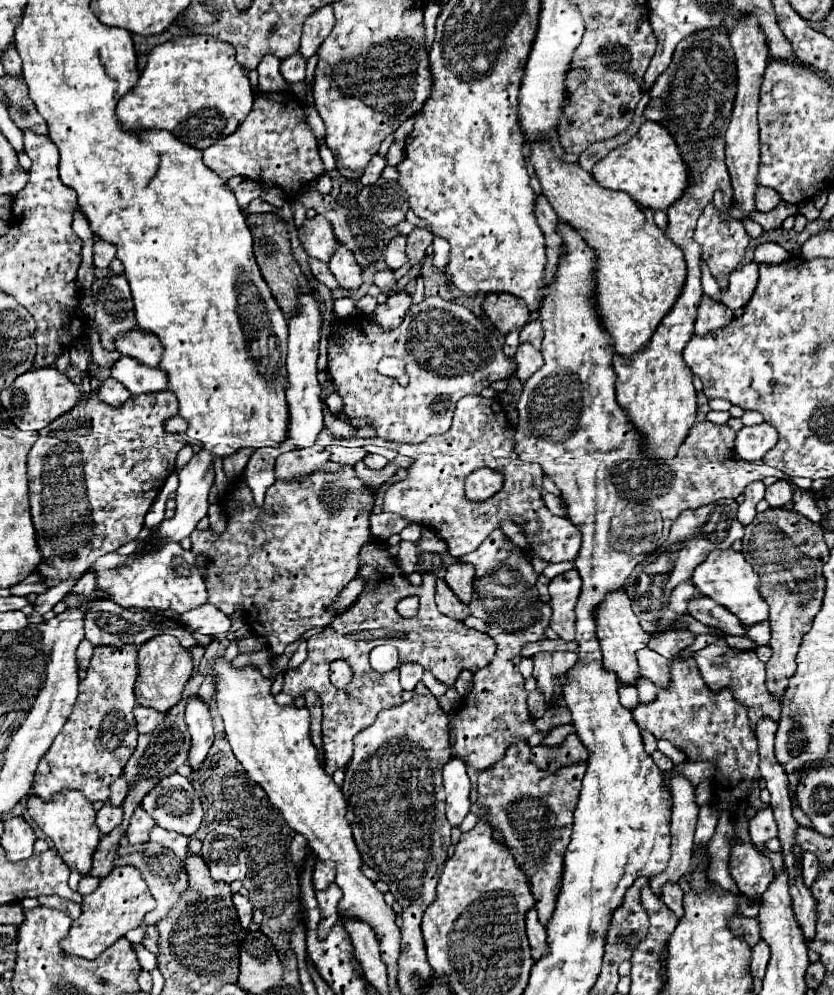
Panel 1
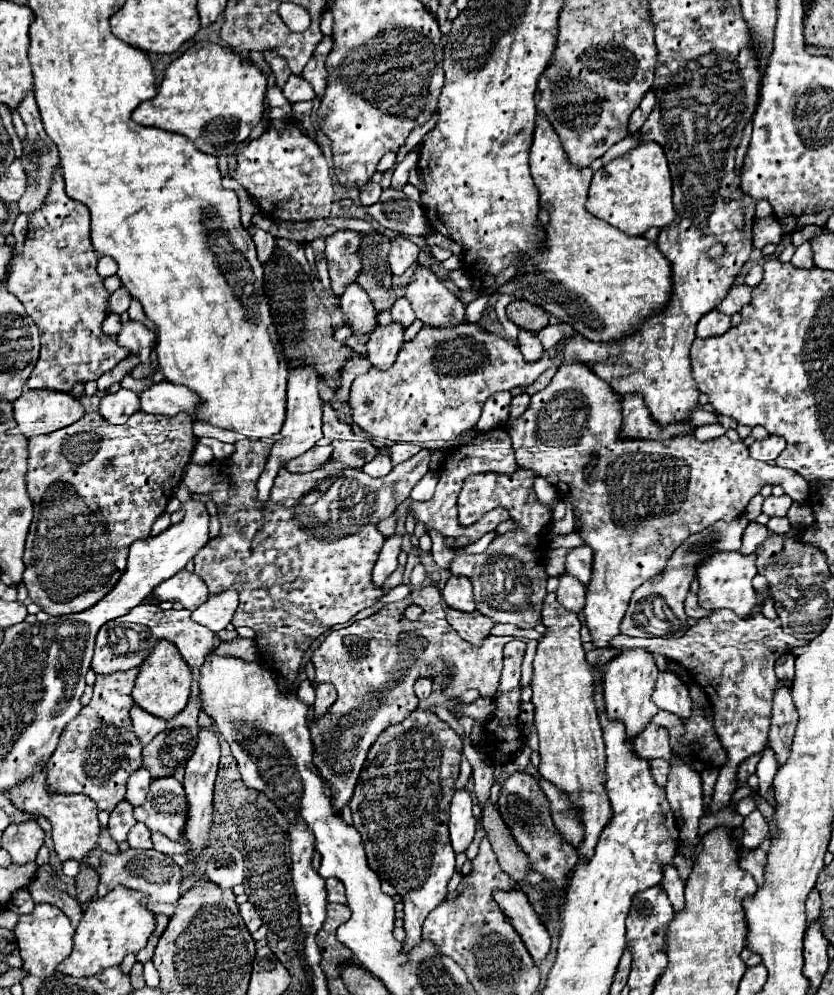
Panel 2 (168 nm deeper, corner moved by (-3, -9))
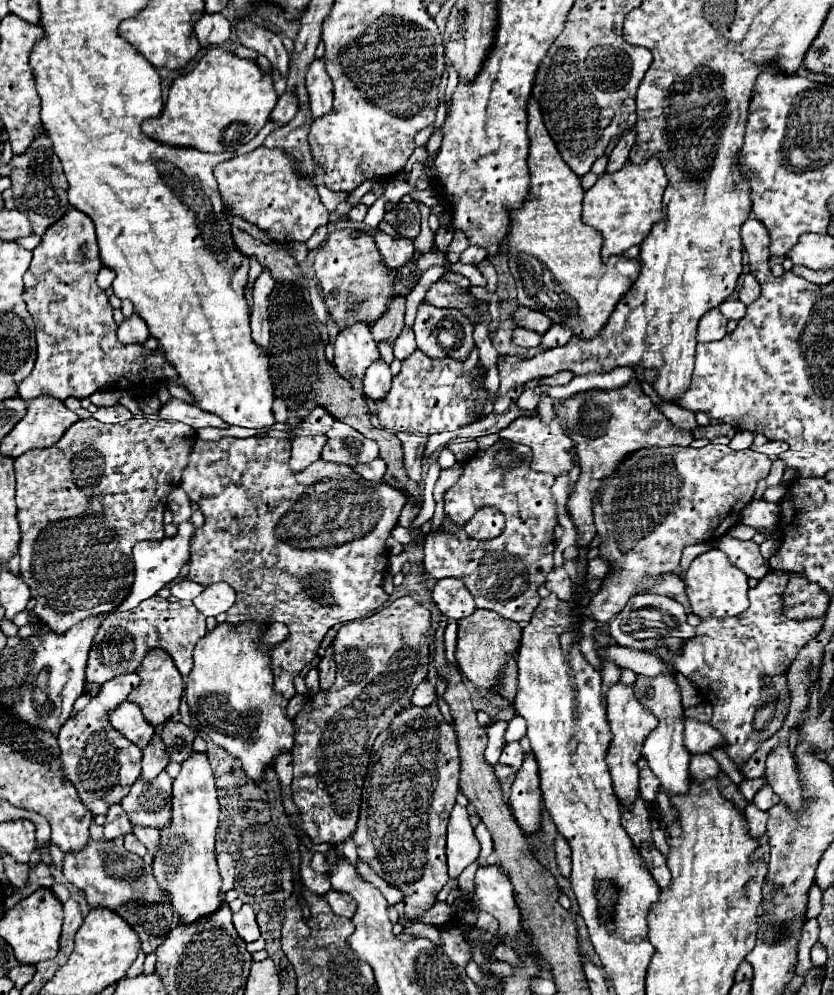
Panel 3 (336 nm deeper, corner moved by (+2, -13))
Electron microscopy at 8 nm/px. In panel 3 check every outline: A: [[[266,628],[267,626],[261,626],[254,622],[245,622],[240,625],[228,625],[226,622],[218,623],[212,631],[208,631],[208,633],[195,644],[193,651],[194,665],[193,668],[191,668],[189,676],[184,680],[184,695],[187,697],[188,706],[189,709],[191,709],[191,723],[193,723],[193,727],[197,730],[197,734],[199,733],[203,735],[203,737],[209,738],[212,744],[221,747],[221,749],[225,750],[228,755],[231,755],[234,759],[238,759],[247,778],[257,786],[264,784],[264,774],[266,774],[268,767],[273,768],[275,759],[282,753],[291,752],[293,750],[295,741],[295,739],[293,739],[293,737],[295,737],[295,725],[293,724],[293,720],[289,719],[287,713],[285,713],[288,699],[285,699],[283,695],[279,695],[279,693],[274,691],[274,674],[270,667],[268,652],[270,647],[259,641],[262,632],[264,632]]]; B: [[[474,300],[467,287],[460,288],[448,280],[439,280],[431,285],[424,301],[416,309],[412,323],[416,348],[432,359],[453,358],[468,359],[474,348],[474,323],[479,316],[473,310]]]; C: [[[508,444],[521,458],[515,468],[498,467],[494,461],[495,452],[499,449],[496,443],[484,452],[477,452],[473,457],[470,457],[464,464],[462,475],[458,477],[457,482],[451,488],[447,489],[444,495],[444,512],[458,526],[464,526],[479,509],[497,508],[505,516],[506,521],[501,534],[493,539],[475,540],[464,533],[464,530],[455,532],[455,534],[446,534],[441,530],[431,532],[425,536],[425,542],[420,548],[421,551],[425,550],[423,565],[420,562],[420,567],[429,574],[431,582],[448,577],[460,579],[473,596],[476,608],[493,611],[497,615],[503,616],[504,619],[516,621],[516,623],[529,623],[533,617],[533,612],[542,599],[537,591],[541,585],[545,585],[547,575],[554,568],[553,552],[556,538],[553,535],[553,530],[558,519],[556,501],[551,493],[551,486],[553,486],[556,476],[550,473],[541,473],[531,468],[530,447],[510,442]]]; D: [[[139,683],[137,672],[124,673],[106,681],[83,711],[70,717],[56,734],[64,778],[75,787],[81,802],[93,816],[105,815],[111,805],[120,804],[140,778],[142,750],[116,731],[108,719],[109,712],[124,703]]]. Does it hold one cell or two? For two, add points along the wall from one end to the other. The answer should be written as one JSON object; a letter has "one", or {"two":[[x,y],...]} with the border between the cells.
{"A":"one","B":{"two":[[424,301],[440,307],[455,307],[473,323]]},"C":"one","D":"one"}

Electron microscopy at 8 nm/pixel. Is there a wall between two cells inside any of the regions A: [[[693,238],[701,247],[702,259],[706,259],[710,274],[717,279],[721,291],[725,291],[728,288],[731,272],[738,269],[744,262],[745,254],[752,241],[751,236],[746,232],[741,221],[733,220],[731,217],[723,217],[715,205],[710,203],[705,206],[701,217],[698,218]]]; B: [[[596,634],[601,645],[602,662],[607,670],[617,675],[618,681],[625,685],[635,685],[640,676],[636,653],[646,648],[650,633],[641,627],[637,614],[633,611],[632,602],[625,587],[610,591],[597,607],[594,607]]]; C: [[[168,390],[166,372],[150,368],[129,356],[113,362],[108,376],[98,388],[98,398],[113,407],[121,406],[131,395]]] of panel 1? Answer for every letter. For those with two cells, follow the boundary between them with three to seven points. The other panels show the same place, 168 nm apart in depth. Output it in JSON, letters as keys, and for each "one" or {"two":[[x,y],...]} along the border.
{"A":"one","B":"one","C":{"two":[[108,375],[123,384],[132,394]]}}

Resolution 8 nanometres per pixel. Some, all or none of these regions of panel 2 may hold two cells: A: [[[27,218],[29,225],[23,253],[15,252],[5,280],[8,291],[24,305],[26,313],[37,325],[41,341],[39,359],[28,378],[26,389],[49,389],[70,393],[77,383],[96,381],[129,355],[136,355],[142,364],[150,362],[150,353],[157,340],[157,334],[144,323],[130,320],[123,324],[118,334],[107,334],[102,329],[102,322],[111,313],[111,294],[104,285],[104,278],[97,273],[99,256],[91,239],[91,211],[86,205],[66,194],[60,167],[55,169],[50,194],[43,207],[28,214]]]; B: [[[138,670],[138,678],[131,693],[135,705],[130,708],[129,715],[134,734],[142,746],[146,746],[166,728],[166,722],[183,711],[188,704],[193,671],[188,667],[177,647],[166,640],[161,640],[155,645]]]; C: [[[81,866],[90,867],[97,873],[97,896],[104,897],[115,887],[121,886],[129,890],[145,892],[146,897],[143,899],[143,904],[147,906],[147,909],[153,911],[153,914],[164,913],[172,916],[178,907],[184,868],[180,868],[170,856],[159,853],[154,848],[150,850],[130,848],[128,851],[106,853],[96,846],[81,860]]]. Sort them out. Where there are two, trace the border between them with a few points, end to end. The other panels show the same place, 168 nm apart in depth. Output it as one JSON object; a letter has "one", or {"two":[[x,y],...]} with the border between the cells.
{"A":{"two":[[117,334],[116,341],[121,346],[126,347],[131,354]]},"B":{"two":[[135,705],[139,705],[146,711],[167,721]]},"C":"one"}

